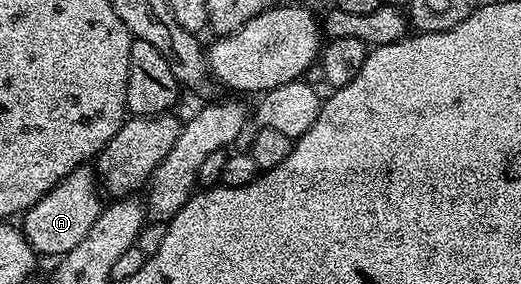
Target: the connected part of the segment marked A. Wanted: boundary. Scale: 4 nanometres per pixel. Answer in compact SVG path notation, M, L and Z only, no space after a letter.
M88 165L79 166L25 211L21 220L22 234L40 255L60 257L75 248L75 244L79 244L87 232L91 232L91 224L99 220L103 209L101 198L103 199L103 194L96 173Z

